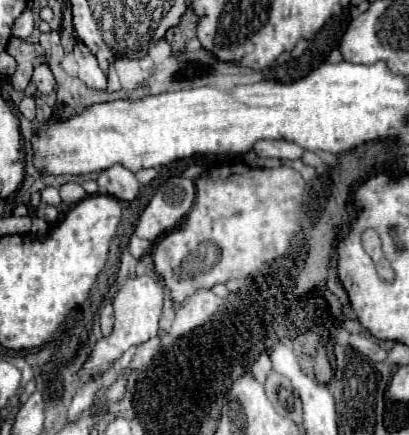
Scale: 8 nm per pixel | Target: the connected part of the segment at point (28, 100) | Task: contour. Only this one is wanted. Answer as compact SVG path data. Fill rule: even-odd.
M25 95L21 99L21 103L19 103L19 111L23 113L23 117L33 121L33 117L35 117L35 97L33 95Z

